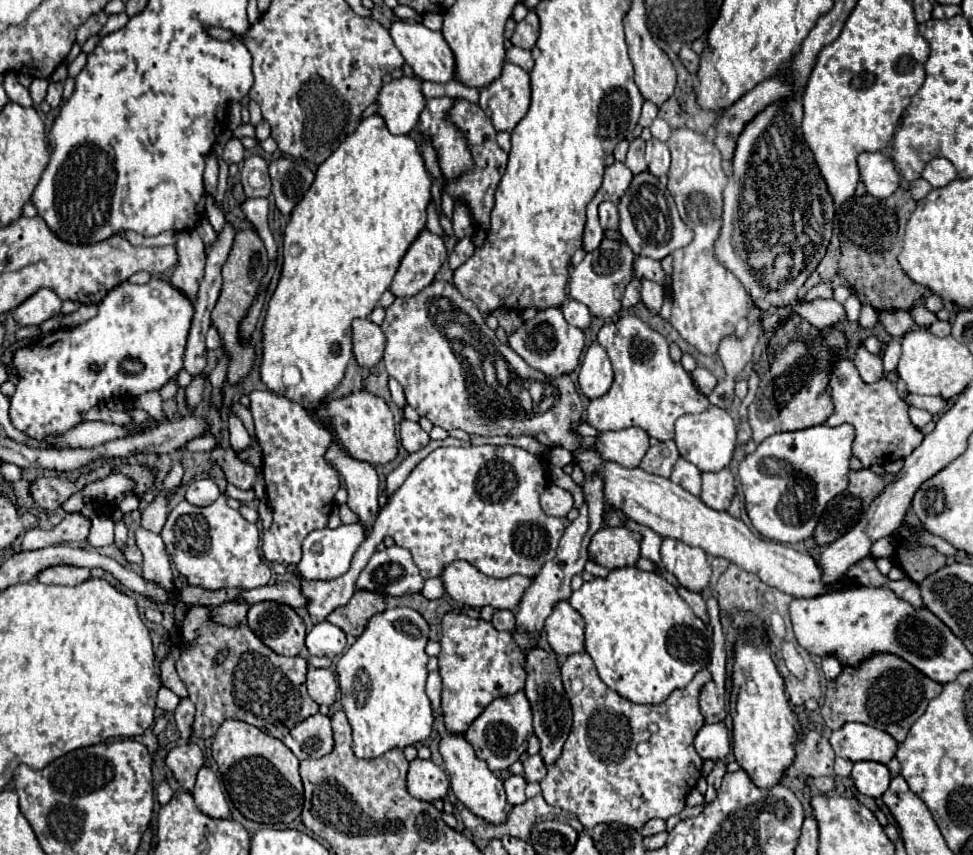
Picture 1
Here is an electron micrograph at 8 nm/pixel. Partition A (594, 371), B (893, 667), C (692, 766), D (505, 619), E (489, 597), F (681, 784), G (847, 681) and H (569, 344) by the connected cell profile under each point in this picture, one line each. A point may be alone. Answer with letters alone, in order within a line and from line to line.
A
B G
C F
D
E
H

